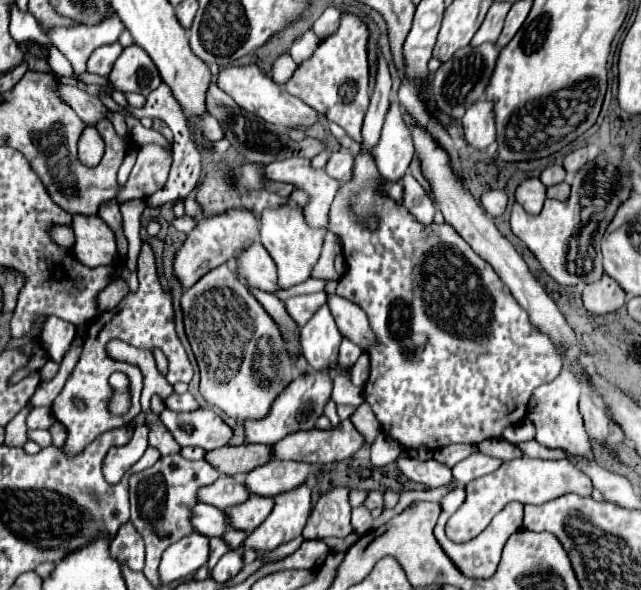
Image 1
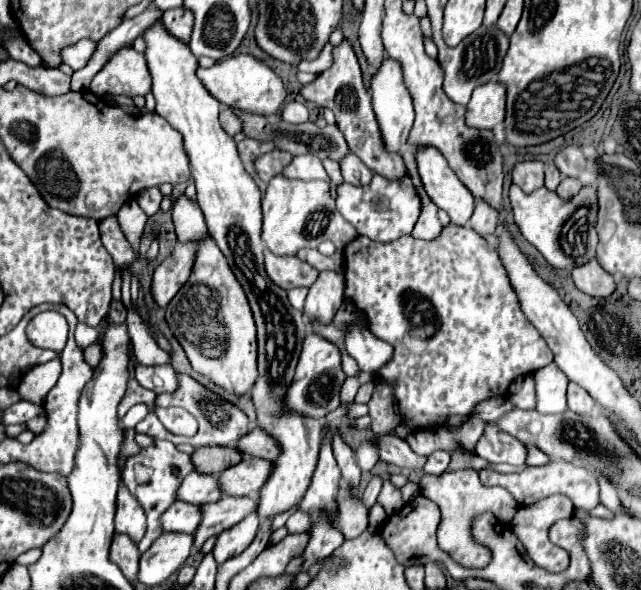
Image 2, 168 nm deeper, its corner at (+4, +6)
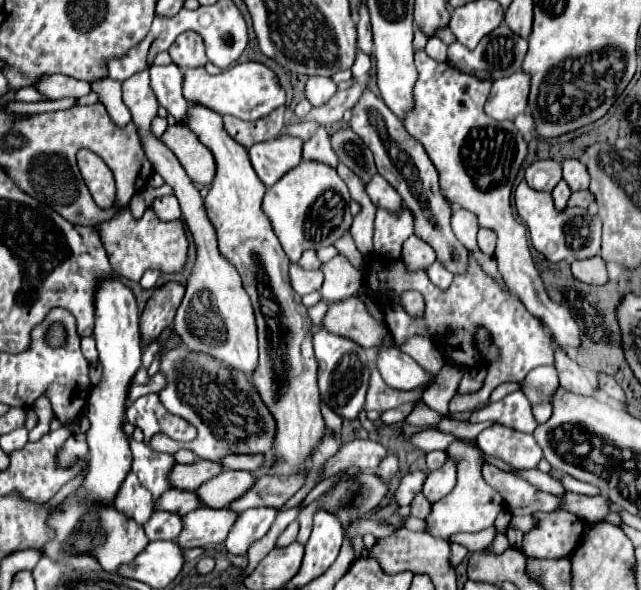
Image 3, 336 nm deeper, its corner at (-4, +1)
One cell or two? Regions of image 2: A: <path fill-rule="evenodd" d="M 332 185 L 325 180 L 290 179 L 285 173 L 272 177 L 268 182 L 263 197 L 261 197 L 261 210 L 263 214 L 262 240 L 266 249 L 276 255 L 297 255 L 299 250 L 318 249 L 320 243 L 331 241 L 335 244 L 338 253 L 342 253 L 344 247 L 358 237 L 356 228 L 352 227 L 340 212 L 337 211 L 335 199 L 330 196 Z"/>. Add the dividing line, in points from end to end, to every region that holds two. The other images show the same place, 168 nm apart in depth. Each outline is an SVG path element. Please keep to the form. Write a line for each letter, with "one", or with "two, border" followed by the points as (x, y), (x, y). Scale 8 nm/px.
A: one

